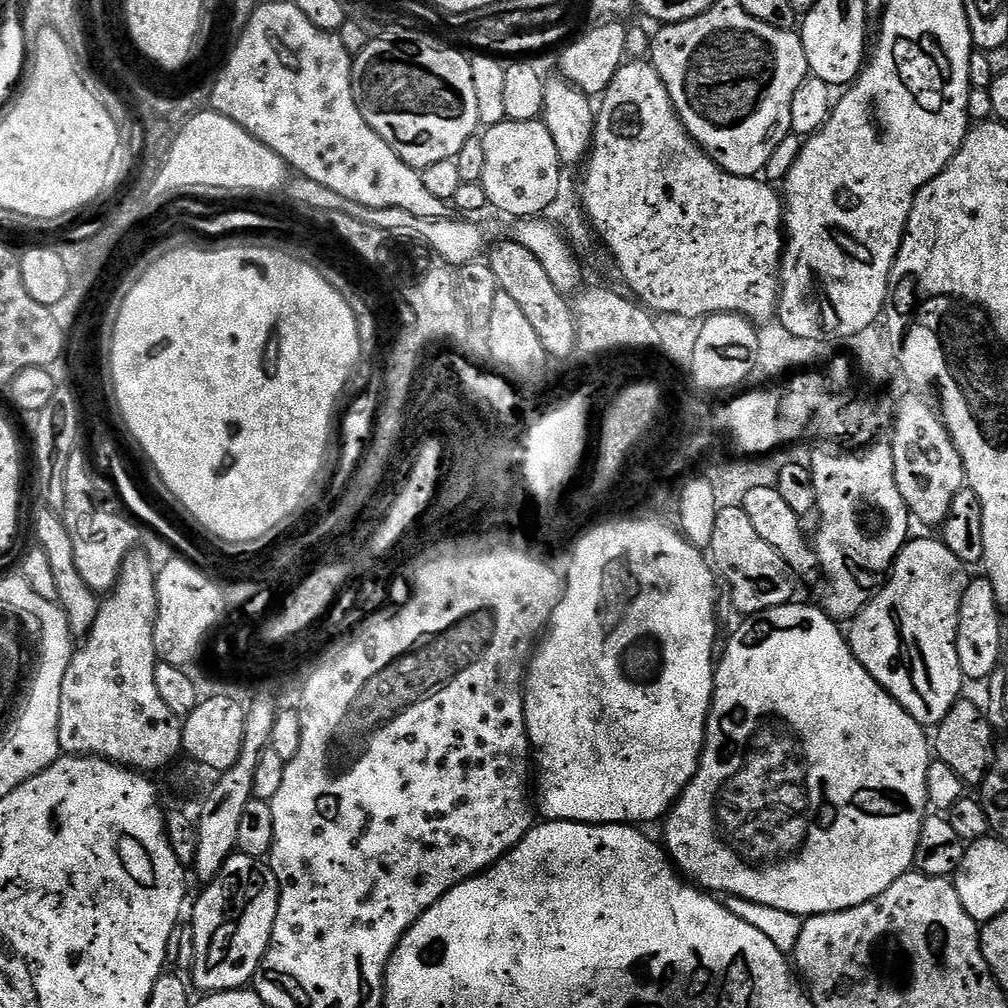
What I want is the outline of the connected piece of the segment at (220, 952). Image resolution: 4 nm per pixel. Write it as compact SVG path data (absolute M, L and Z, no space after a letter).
M234 854L205 888L192 912L192 948L196 957L192 960L190 984L200 994L235 992L255 977L272 943L280 887L263 859Z

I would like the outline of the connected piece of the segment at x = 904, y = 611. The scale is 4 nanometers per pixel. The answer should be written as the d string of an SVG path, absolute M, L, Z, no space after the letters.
M943 539L911 540L900 549L884 589L851 621L850 643L856 660L881 684L888 695L905 708L919 724L938 726L944 715L961 699L964 675L958 666L956 631L958 610L966 583L965 565L944 545Z

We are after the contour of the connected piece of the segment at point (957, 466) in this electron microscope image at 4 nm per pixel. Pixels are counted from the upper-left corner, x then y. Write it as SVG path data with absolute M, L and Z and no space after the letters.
M911 394L899 402L890 429L890 443L894 454L895 481L902 493L902 498L908 506L909 513L916 519L922 520L931 528L941 525L948 516L950 502L965 487L964 463L957 452L949 432L939 415L929 406Z

